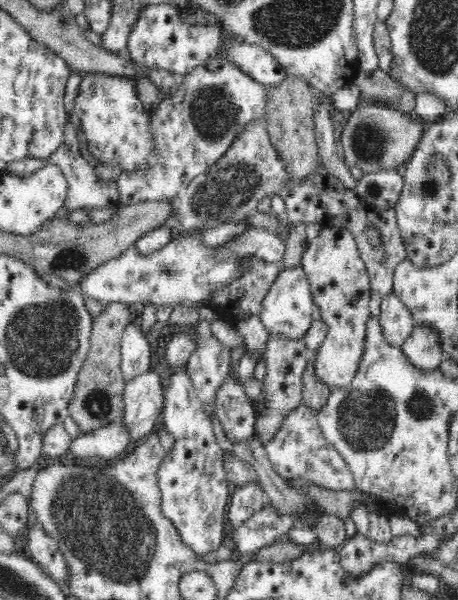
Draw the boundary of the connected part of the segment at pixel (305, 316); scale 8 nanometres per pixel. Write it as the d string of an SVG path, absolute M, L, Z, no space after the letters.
M307 238L307 242L302 246L306 246L306 250L302 254L301 262L286 270L280 266L277 278L271 283L269 292L264 297L262 310L259 312L268 331L279 332L298 340L302 339L314 321L321 320L322 314L321 308L316 304L315 296L312 295L312 282L308 279L308 270L304 264L304 254L312 246L312 240Z

